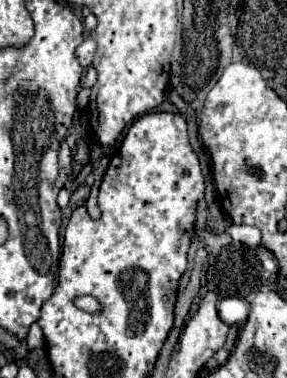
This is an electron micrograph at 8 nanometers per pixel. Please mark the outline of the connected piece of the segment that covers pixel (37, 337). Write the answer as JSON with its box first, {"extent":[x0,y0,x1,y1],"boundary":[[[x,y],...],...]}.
{"extent":[27,323,45,351],"boundary":[[[33,323],[29,329],[29,335],[27,335],[27,351],[39,349],[39,347],[45,347],[45,335],[43,335],[41,327],[37,323]]]}

